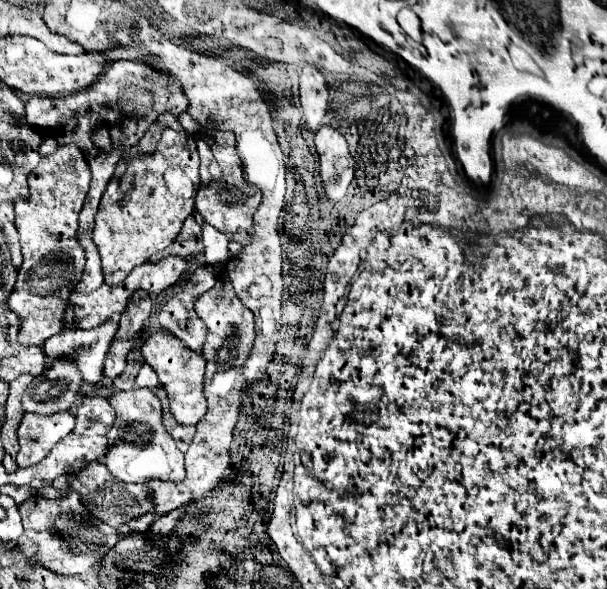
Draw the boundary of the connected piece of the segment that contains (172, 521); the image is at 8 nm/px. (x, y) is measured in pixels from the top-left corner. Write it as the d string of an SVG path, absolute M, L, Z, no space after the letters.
M177 508L166 514L165 516L157 519L151 526L149 532L152 532L153 536L166 536L173 531L176 523L182 518L185 512L185 508Z

